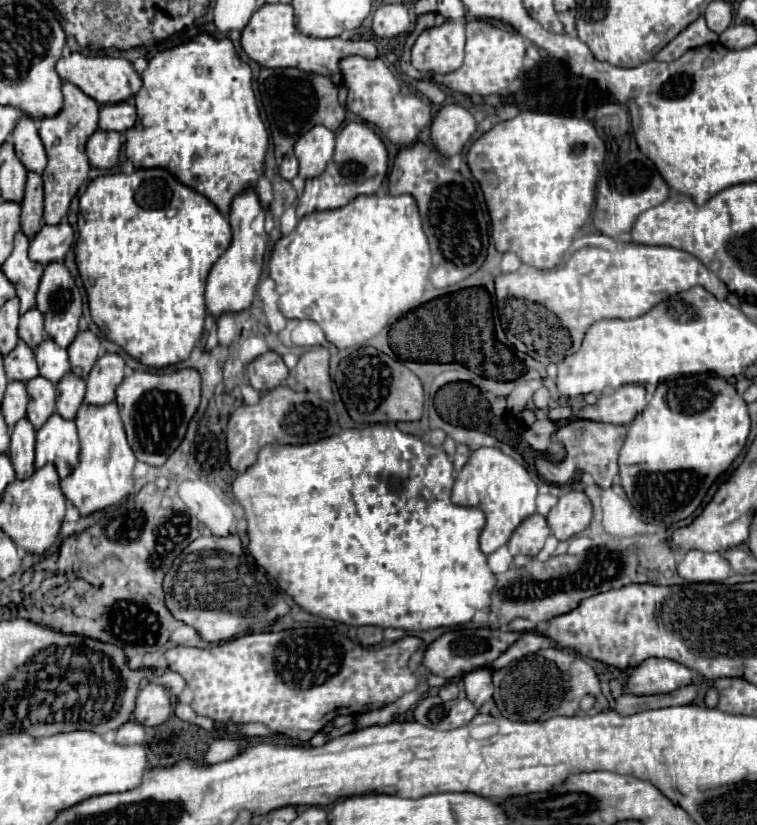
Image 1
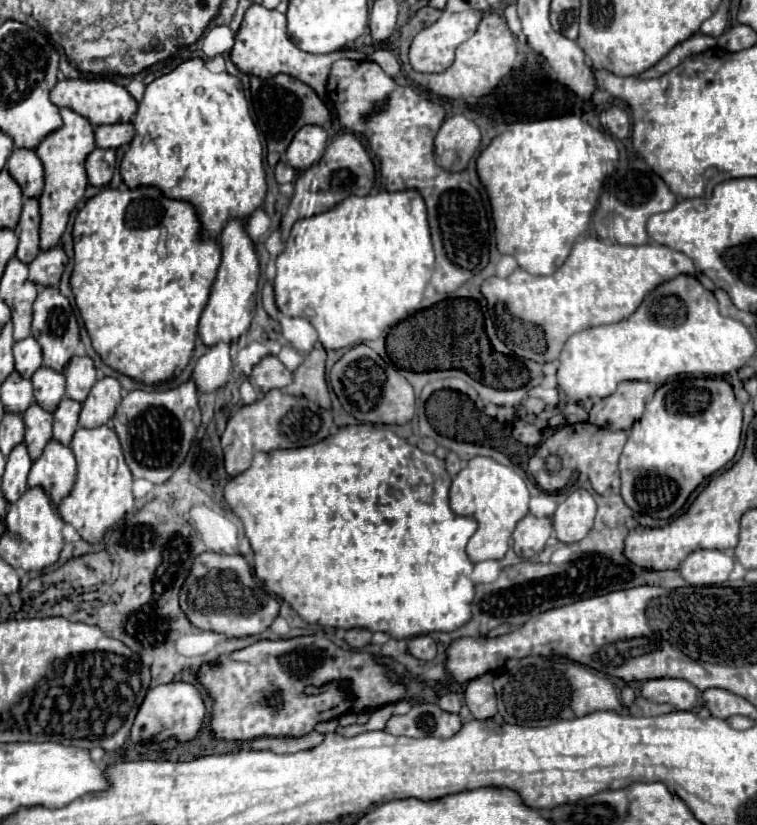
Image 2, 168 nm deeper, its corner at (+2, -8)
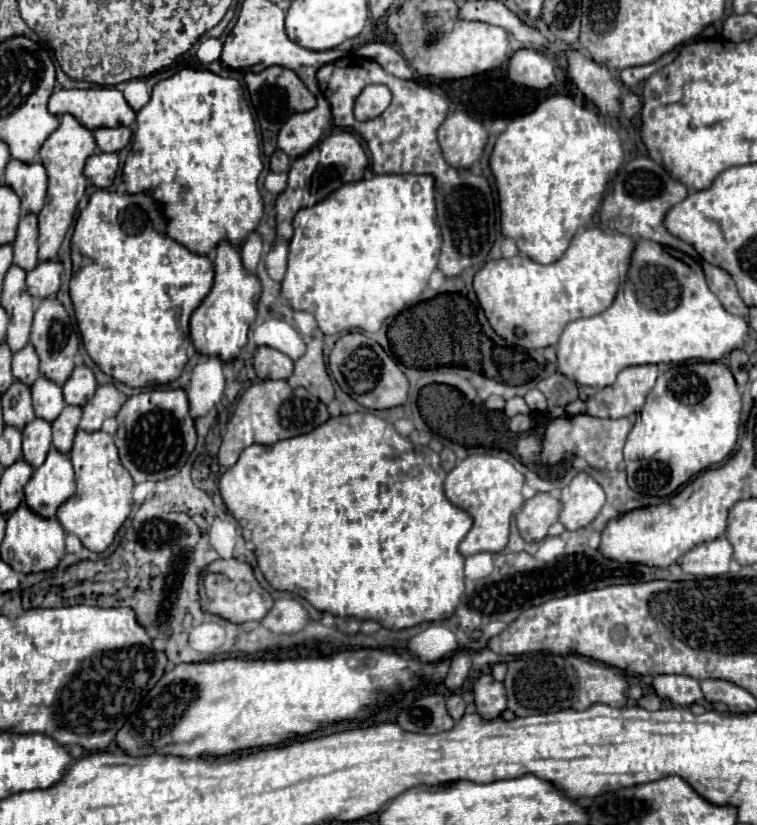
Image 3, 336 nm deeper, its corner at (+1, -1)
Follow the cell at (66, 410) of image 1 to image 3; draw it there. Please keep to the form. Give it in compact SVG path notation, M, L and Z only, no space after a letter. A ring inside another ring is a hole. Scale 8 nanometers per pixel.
M66 406L62 414L52 422L52 446L60 454L68 454L78 430L82 410L78 406Z

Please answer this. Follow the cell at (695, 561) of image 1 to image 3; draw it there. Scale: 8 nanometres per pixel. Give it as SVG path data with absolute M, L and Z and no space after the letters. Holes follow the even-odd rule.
M720 536L712 542L704 542L686 552L680 566L686 574L716 578L728 572L730 560L732 560L732 544L724 536Z

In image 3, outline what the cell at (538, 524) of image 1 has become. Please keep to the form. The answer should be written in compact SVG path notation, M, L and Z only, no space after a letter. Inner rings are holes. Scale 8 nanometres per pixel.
M546 492L534 494L530 500L524 502L520 512L516 514L516 524L520 530L520 536L526 542L540 542L546 538L548 528L558 522L562 504L560 500L552 498Z

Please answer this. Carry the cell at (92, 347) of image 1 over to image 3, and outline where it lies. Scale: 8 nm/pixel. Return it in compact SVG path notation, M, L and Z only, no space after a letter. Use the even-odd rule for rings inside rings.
M76 366L70 380L64 384L64 400L72 406L84 406L96 392L96 378L90 368Z

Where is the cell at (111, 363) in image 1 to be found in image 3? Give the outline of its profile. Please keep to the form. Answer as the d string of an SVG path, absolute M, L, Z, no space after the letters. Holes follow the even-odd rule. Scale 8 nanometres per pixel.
M114 384L100 386L96 390L94 398L82 408L80 430L84 430L84 432L98 432L106 418L112 418L112 416L118 414L118 410L124 404L124 400L126 400L124 394L120 394Z

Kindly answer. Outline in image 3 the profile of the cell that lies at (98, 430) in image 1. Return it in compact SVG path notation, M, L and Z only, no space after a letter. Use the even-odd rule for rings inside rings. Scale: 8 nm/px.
M78 430L70 450L70 460L76 472L76 492L58 508L56 518L62 528L68 534L78 536L88 550L104 552L132 512L134 480L130 480L130 474L120 466L112 436L102 430L92 434Z

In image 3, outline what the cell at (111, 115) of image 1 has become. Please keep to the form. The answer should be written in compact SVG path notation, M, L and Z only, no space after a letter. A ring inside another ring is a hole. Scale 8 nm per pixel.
M128 126L94 130L96 144L102 152L120 152L130 142L130 136L132 136L132 130Z

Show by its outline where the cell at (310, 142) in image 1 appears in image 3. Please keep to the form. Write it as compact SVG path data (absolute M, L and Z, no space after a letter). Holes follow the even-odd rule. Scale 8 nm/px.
M318 94L316 108L290 116L280 128L278 148L284 150L292 160L306 154L314 144L318 144L322 132L330 126L330 120L330 104Z

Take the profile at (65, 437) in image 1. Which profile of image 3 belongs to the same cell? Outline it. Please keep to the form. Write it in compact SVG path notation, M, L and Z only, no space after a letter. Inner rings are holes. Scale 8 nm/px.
M52 448L46 462L34 470L26 484L24 502L34 514L54 518L58 506L74 494L74 488L74 468L70 468L70 458Z

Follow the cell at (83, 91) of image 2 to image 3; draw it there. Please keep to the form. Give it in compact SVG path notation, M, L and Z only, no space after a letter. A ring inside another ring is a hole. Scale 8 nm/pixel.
M88 88L88 90L58 90L50 96L48 110L54 116L72 114L84 128L96 130L96 128L116 128L116 126L130 126L134 124L136 112L128 106L122 92L116 88Z

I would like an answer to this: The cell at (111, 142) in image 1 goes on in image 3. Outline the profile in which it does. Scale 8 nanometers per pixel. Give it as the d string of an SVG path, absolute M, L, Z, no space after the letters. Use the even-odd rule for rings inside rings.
M98 152L98 154L94 154L94 156L88 158L86 168L84 168L84 176L96 188L108 188L114 182L116 170L118 170L118 156L116 154Z

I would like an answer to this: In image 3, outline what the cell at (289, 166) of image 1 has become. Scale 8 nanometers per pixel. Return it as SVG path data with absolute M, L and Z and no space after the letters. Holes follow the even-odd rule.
M276 150L270 156L270 170L272 172L288 172L288 168L290 168L290 158L282 150Z

